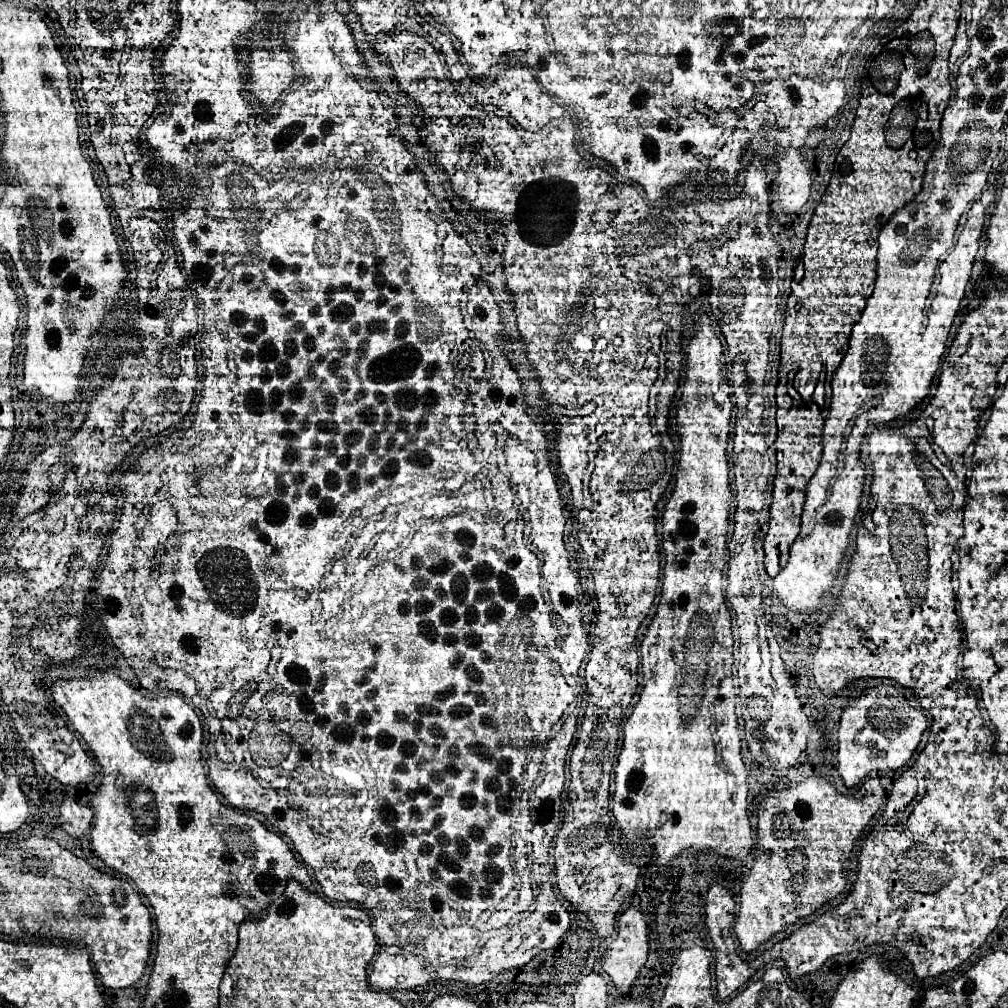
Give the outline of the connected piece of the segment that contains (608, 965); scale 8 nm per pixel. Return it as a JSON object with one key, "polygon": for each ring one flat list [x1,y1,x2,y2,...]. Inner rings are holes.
{"polygon":[[627,908,619,916,617,938,609,944,603,954,601,966,617,986,621,994,627,994,633,980,647,960,647,922,635,908]]}

